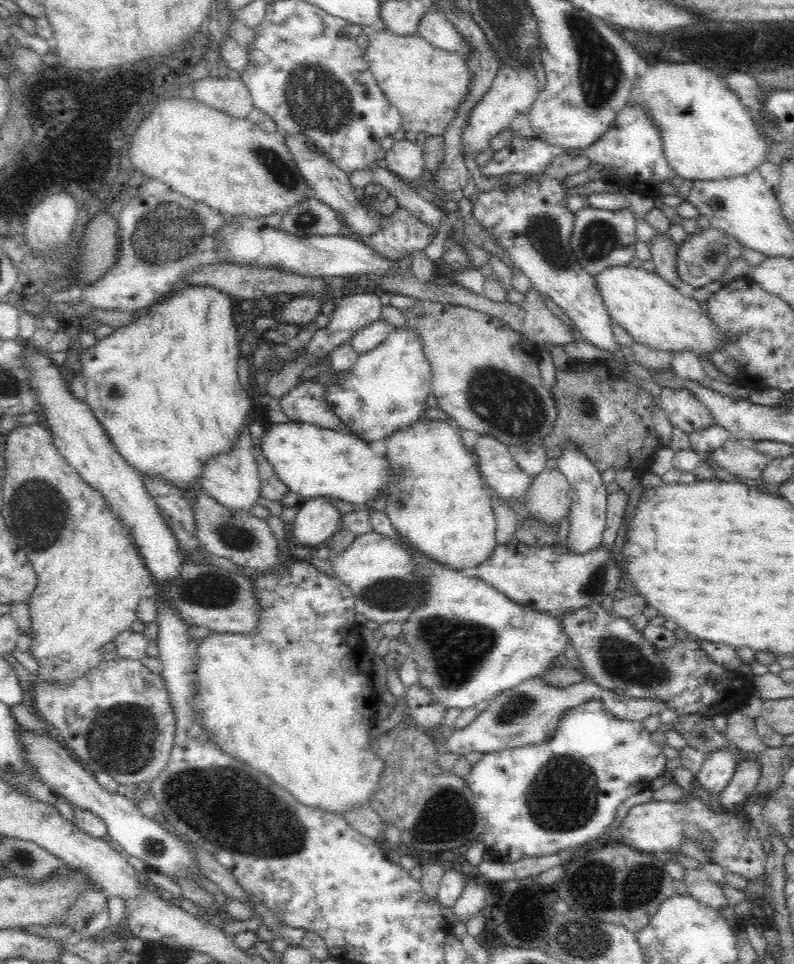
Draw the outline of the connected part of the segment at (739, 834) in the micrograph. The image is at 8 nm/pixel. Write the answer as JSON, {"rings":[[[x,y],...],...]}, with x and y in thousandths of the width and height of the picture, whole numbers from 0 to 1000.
{"rings":[[[870,824],[861,834],[820,830],[814,834],[801,834],[793,838],[782,856],[776,859],[783,865],[783,874],[807,884],[824,885],[844,889],[846,880],[855,880],[861,869],[870,868],[880,876],[882,863],[890,863],[898,871],[892,890],[898,896],[907,897],[914,906],[929,907],[942,914],[963,907],[966,886],[960,879],[955,862],[940,852],[913,840],[899,842],[897,838]]]}

